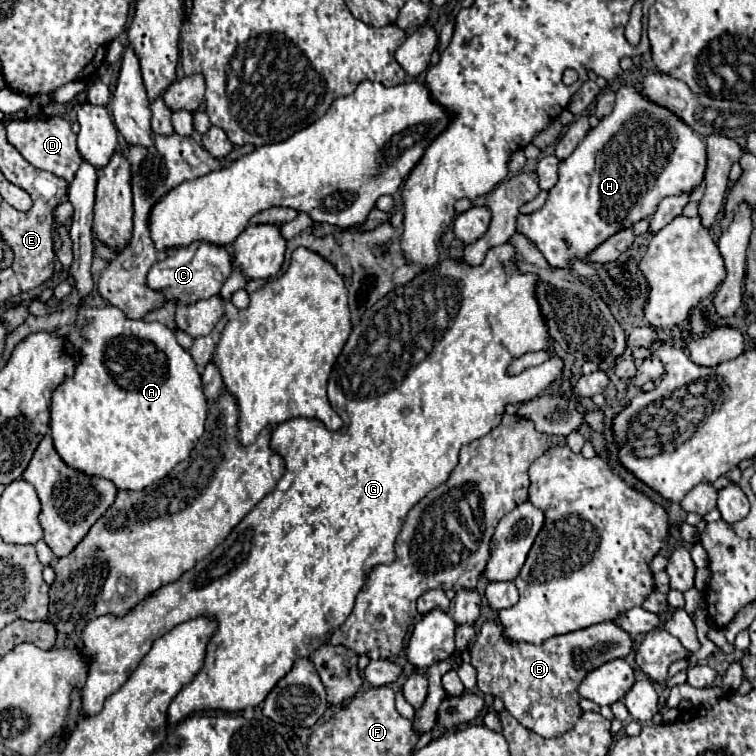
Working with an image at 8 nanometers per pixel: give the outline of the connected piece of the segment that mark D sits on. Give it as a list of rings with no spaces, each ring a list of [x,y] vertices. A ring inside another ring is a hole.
[[[32,117],[32,119],[16,119],[6,123],[6,135],[8,141],[20,151],[20,155],[34,165],[36,169],[44,169],[54,173],[56,177],[62,177],[66,183],[72,181],[72,175],[80,169],[82,157],[76,149],[76,133],[70,129],[70,123],[62,117]]]

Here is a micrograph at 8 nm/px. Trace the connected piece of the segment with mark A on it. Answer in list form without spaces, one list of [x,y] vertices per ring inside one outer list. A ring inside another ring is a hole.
[[[80,301],[72,327],[66,335],[64,351],[70,357],[78,357],[78,365],[74,377],[56,387],[50,409],[50,431],[58,455],[68,467],[88,477],[112,481],[118,491],[140,491],[154,485],[190,455],[204,433],[206,399],[190,353],[178,345],[174,331],[162,323],[126,319],[118,307],[110,305],[94,309]]]

